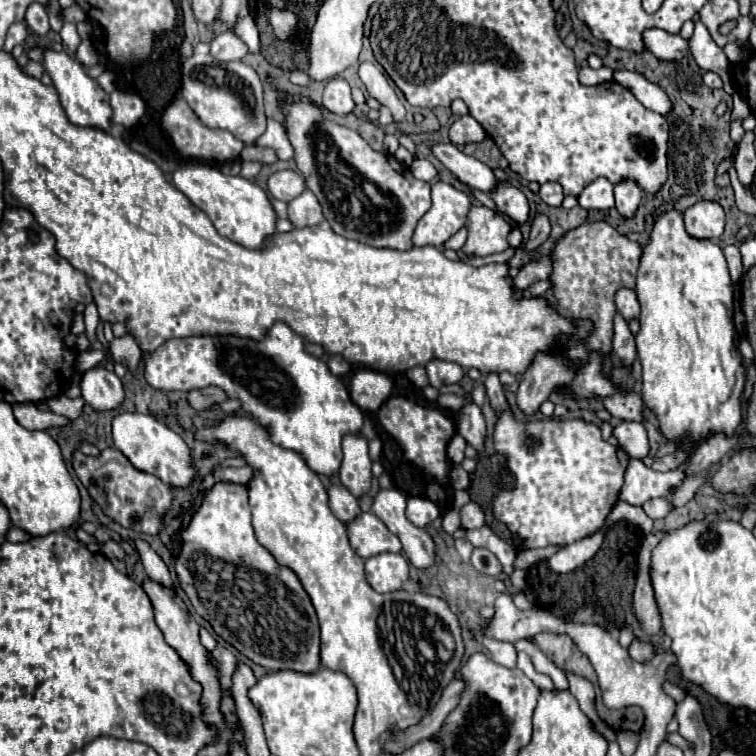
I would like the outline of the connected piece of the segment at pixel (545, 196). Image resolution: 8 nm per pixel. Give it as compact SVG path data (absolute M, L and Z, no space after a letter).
M555 182L541 184L539 198L545 204L549 204L549 206L561 206L561 202L563 202L563 188L561 188L561 184L555 184Z

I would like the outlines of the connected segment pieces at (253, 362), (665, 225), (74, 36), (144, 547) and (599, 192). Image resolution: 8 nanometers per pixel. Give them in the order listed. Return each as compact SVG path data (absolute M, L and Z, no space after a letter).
M275 322L261 340L241 338L241 336L187 336L171 338L163 342L155 352L143 352L143 376L157 390L195 390L207 386L219 386L225 390L227 398L239 398L243 412L253 414L253 418L267 428L273 444L299 452L307 466L317 472L331 476L341 466L341 440L347 434L357 434L363 426L363 412L351 400L345 382L331 374L329 366L305 350L305 340L293 332L285 322Z
M669 210L659 218L651 232L651 242L643 248L641 266L637 272L637 298L641 304L641 330L637 334L637 358L643 370L641 398L643 406L653 410L659 420L659 430L667 440L679 440L679 446L689 442L705 442L713 434L737 436L741 426L741 396L745 392L745 364L735 346L733 324L733 282L727 270L723 250L711 240L697 240L685 232L683 214Z
M69 22L69 24L63 24L63 28L61 28L59 34L61 34L63 44L65 44L65 48L69 50L69 54L75 54L75 52L77 52L77 46L79 46L79 42L81 42L75 24L71 24L71 22Z
M137 540L137 542L135 542L135 548L137 548L137 552L139 552L139 558L141 558L141 562L143 562L143 568L145 568L147 576L149 576L153 582L157 582L157 584L175 590L175 584L173 584L173 580L171 580L169 568L167 568L165 562L149 548L149 544Z
M597 178L577 196L577 202L585 210L609 210L613 202L613 184L607 178Z

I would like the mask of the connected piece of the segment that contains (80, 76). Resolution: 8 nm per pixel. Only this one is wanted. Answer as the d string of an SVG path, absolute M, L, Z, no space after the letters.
M47 48L47 50L43 50L43 62L41 64L49 72L49 76L53 80L53 86L59 92L63 110L67 112L67 116L73 124L109 130L109 126L111 126L111 106L109 106L109 100L107 100L107 92L93 78L87 76L87 72L79 64L79 60L69 56L65 50L57 52L57 50Z

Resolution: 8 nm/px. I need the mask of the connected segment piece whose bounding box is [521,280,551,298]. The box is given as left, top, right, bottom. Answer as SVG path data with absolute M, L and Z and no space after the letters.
M543 280L543 282L535 282L531 288L527 288L521 296L523 298L527 298L527 296L543 296L547 290L549 290L549 286L551 286L551 282L549 280Z

